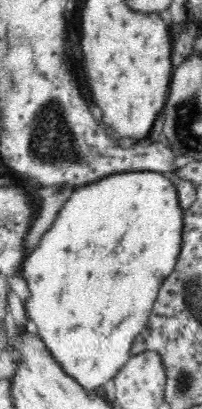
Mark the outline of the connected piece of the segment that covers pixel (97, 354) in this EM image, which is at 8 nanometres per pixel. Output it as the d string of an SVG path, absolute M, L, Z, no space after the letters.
M143 171L114 174L108 178L102 178L100 182L88 184L84 188L78 188L70 194L68 202L64 204L62 212L54 220L52 228L42 236L36 250L28 253L21 264L20 271L26 279L30 296L25 302L28 318L37 326L37 334L51 352L53 357L60 363L68 376L78 382L82 388L93 393L97 388L105 385L110 379L114 379L116 373L128 362L132 356L131 349L135 338L144 330L148 322L154 301L158 296L162 281L174 270L180 249L182 248L182 227L184 210L181 209L177 190L173 183L164 178L162 173Z

